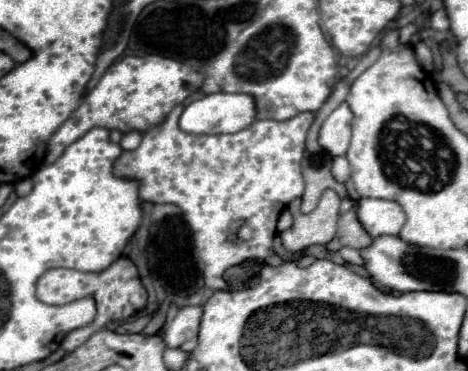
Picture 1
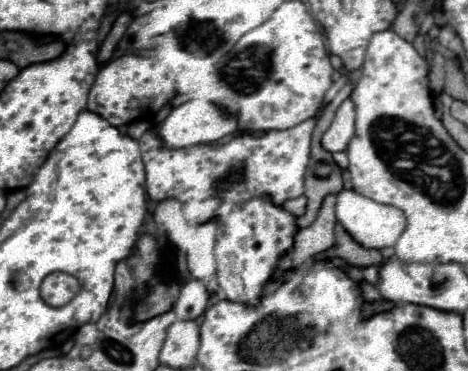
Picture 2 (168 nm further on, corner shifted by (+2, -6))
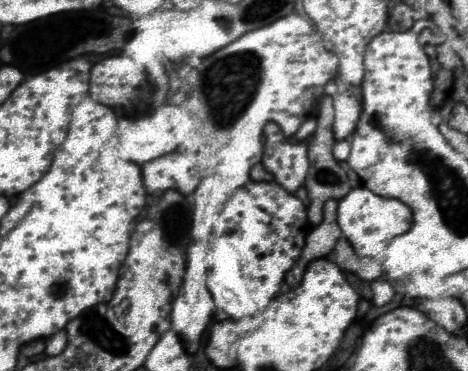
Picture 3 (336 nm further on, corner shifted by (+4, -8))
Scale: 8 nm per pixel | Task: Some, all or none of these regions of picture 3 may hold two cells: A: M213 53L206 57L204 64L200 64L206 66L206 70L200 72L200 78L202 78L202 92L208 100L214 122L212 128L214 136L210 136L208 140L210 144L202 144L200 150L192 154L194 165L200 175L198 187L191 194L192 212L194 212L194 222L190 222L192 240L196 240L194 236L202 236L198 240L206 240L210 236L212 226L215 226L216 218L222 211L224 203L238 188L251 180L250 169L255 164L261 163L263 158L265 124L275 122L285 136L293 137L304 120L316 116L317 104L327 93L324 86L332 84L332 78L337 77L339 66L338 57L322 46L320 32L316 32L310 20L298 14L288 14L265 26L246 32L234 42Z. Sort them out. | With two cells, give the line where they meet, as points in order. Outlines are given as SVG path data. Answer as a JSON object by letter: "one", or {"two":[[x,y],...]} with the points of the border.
{"A":"one"}

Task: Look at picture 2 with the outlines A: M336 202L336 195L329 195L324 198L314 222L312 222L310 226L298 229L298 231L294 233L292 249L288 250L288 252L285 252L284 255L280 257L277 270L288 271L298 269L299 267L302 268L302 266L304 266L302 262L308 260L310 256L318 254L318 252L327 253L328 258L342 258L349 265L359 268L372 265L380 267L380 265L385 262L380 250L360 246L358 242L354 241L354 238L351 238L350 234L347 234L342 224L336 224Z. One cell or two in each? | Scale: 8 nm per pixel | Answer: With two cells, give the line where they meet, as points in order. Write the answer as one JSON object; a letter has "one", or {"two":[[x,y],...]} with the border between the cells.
{"A":{"two":[[335,223],[333,227],[334,242],[327,253]]}}

